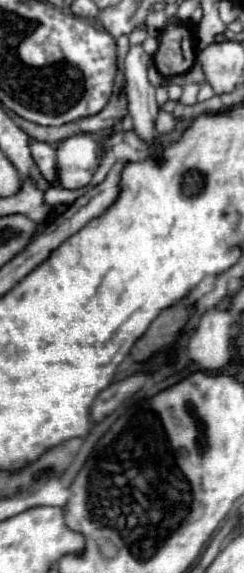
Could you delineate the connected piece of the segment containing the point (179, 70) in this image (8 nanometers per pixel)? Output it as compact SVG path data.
M170 17L158 35L154 65L164 77L184 75L196 61L194 25L190 19Z

